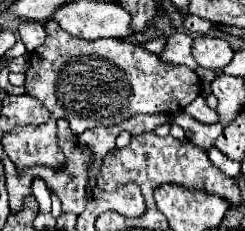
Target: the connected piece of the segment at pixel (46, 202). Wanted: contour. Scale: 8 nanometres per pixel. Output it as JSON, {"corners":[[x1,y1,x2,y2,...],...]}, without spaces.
{"corners":[[34,178,32,180,32,192,36,196,36,200,40,200,40,212,50,212,50,190,46,188,46,182,42,178]]}

